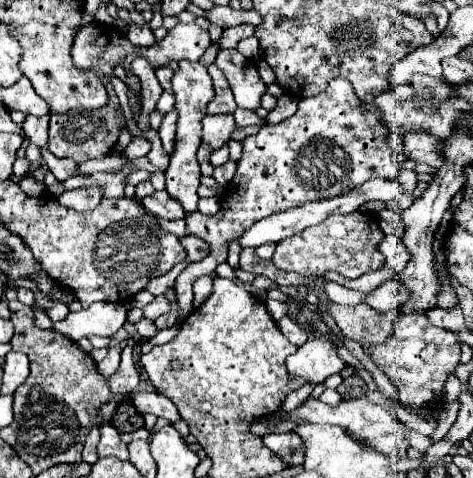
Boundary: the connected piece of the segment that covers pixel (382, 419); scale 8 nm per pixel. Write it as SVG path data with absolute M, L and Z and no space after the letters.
M309 397L307 403L291 413L287 413L287 419L291 421L301 421L301 423L329 423L329 425L339 425L339 427L345 427L345 431L349 431L351 435L357 435L361 439L365 439L375 451L381 451L385 455L389 455L393 461L399 461L399 459L405 459L407 457L407 439L405 435L409 433L409 429L397 421L393 417L391 411L387 411L385 407L381 405L373 405L371 401L367 399L343 399L337 407L329 407L329 405Z

